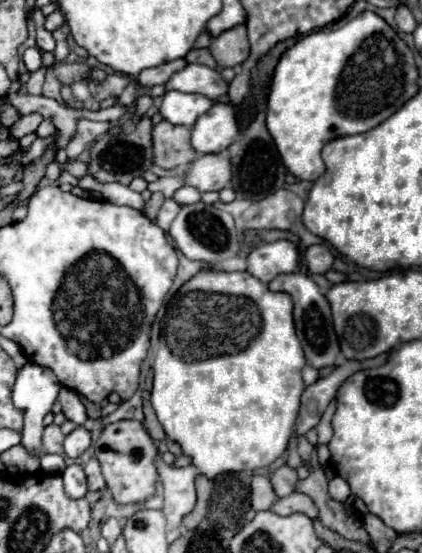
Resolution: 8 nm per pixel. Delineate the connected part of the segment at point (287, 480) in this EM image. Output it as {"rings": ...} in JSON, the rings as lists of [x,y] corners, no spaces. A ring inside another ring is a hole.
{"rings":[[[281,466],[279,470],[273,472],[271,476],[271,482],[273,482],[273,488],[277,492],[277,496],[289,496],[295,492],[295,484],[297,484],[299,476],[297,476],[297,470],[291,468],[291,466]]]}

